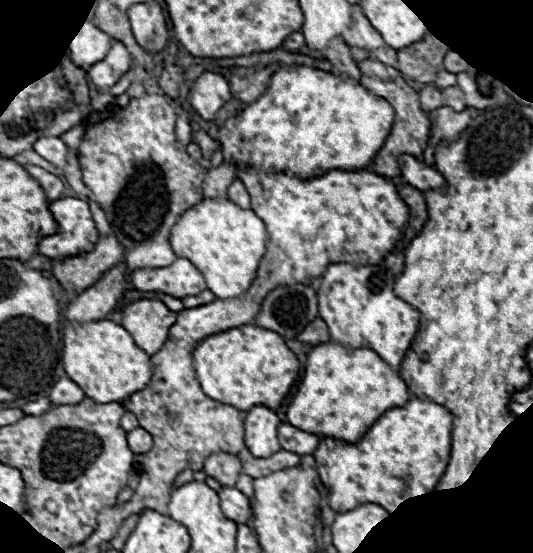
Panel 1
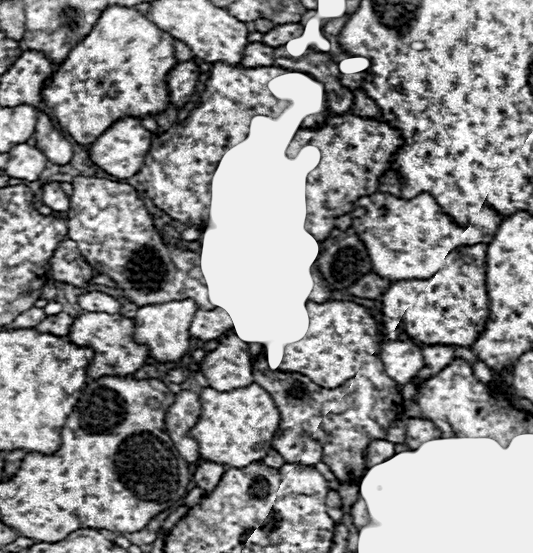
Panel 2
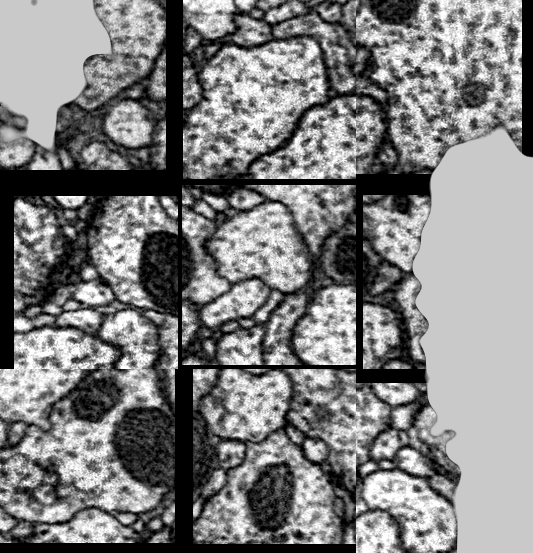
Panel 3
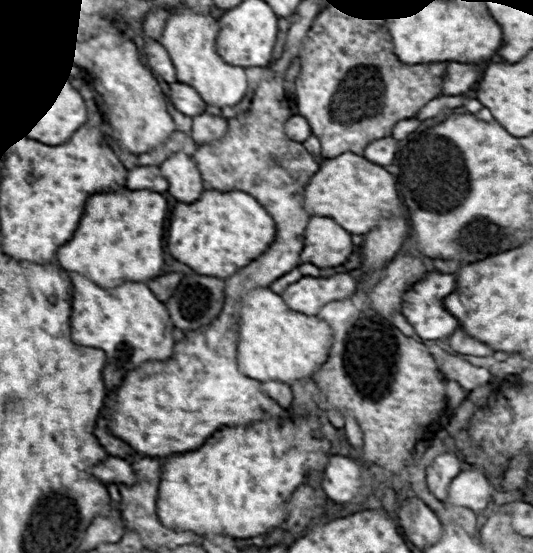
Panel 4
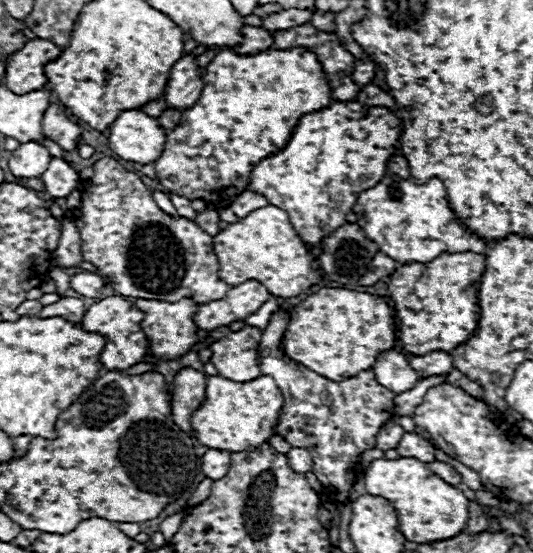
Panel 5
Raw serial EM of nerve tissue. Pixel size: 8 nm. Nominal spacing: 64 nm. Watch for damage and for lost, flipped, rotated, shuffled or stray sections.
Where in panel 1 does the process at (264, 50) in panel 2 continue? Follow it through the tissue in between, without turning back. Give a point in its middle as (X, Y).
(335, 53)

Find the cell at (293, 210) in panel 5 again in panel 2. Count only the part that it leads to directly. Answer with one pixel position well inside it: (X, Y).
(321, 173)

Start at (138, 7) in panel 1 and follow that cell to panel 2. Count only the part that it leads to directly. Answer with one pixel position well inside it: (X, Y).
(59, 151)

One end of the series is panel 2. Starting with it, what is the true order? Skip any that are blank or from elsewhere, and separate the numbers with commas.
2, 5, 3, 4, 1

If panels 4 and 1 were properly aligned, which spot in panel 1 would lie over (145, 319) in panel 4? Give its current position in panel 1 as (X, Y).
(343, 309)

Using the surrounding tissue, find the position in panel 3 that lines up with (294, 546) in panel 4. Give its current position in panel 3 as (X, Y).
(159, 45)

